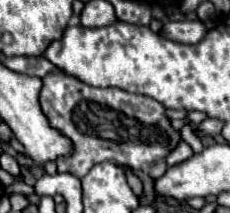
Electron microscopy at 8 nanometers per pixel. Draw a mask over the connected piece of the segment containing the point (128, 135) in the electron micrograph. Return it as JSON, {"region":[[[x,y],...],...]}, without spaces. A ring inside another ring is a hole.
{"region":[[[62,71],[44,77],[40,91],[40,107],[50,125],[72,141],[72,153],[58,157],[56,165],[60,173],[72,173],[84,177],[92,165],[102,161],[116,161],[134,171],[166,159],[182,139],[182,133],[172,127],[166,117],[166,107],[146,95],[134,95],[112,87],[86,87]]]}

